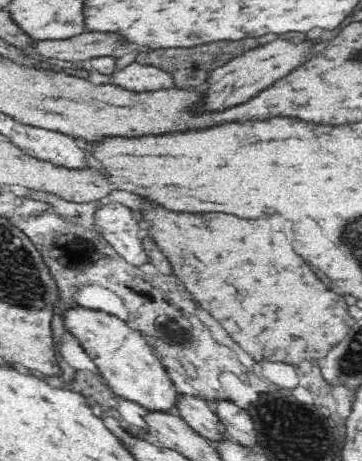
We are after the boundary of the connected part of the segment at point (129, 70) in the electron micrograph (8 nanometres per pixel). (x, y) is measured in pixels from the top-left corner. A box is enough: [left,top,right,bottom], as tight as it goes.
[111,62,173,90]

